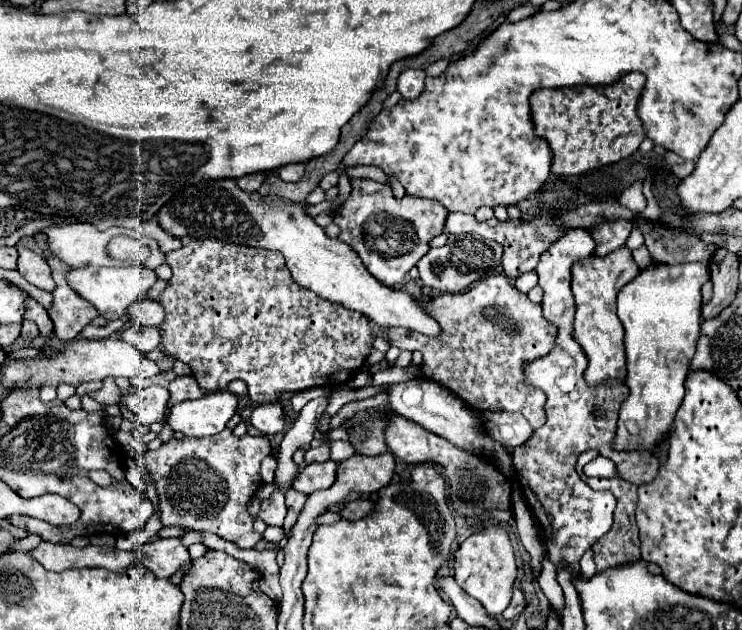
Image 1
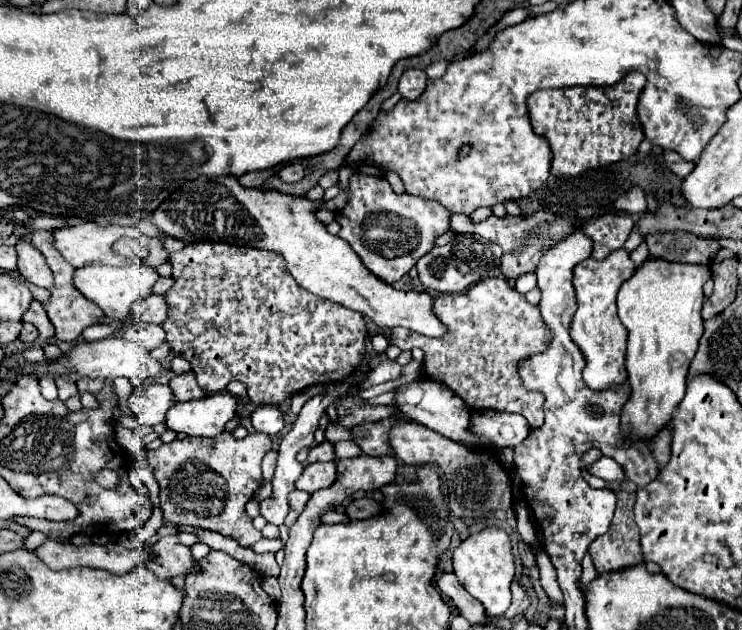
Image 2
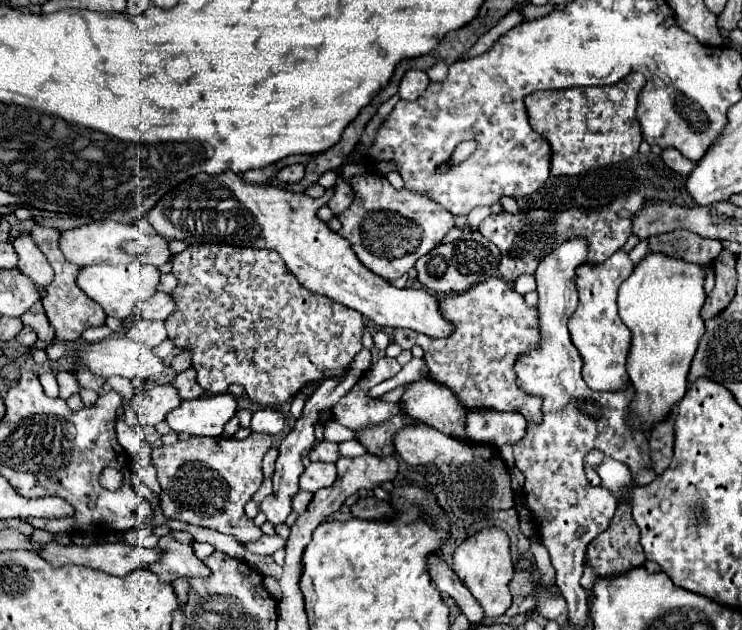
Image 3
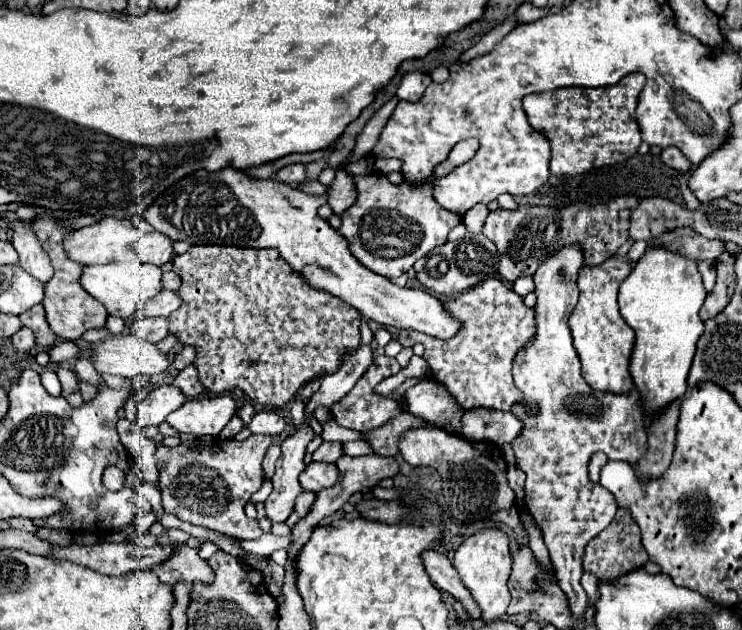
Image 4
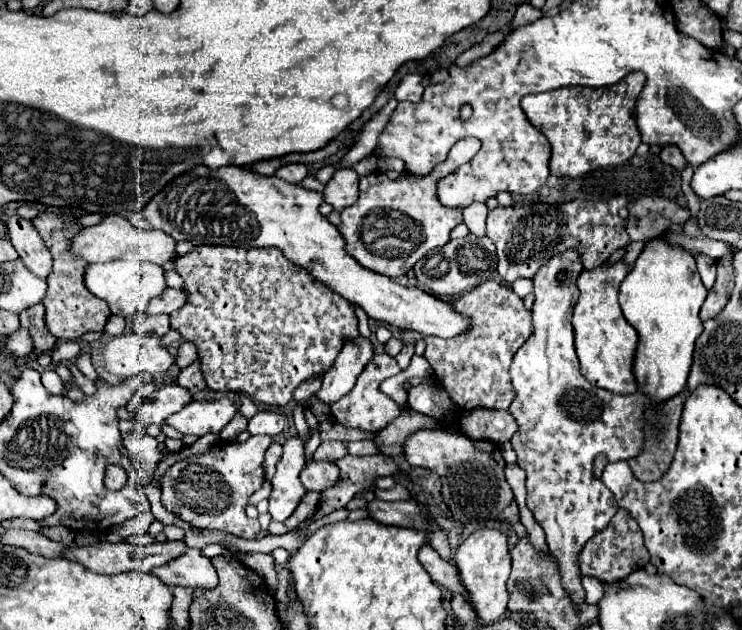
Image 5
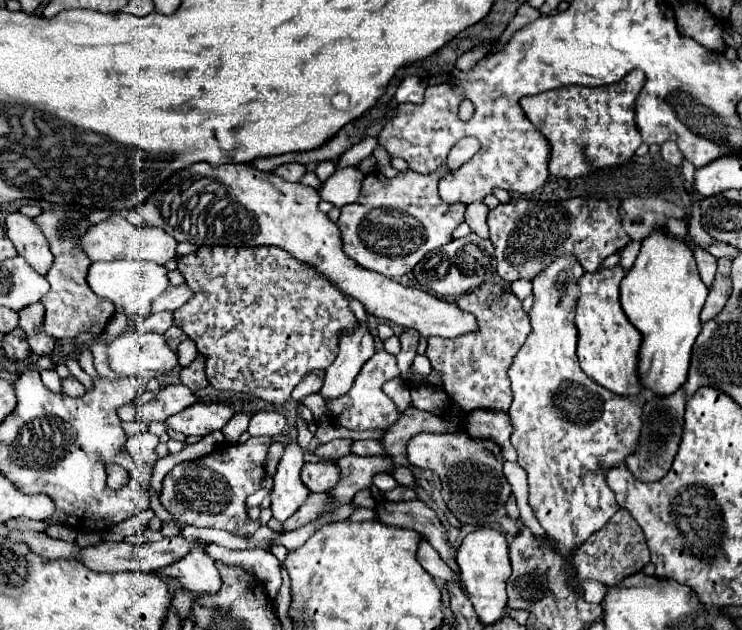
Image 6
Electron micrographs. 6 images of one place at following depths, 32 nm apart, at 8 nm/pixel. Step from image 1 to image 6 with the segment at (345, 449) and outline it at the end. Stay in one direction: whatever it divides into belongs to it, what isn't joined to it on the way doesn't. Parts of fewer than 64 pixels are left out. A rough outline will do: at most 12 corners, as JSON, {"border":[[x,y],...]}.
{"border":[[358,440],[352,448],[360,456],[388,456],[380,440]]}

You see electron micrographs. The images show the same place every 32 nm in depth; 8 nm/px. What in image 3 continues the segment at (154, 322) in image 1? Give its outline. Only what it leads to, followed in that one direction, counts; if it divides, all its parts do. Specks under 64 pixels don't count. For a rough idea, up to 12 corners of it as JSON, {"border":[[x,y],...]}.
{"border":[[170,292],[136,304],[142,320],[166,320],[176,308]]}

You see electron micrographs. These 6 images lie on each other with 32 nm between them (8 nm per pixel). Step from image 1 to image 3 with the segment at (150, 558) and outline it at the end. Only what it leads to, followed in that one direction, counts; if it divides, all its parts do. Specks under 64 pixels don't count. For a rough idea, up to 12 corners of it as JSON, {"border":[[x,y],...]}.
{"border":[[170,534],[158,548],[168,556],[152,564],[166,584],[176,578],[208,578],[208,566],[192,546],[178,544]]}

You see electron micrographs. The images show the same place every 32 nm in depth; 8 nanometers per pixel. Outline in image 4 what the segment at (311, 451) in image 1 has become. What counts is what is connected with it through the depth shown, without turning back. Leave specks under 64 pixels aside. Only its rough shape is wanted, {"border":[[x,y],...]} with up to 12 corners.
{"border":[[322,442],[312,460],[336,462],[344,456],[340,442]]}

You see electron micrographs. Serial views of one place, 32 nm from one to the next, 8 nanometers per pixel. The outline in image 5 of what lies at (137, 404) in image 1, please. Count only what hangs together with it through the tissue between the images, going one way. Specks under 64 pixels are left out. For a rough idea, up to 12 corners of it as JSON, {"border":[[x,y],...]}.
{"border":[[178,384],[160,386],[138,408],[142,426],[162,424],[194,398]]}

